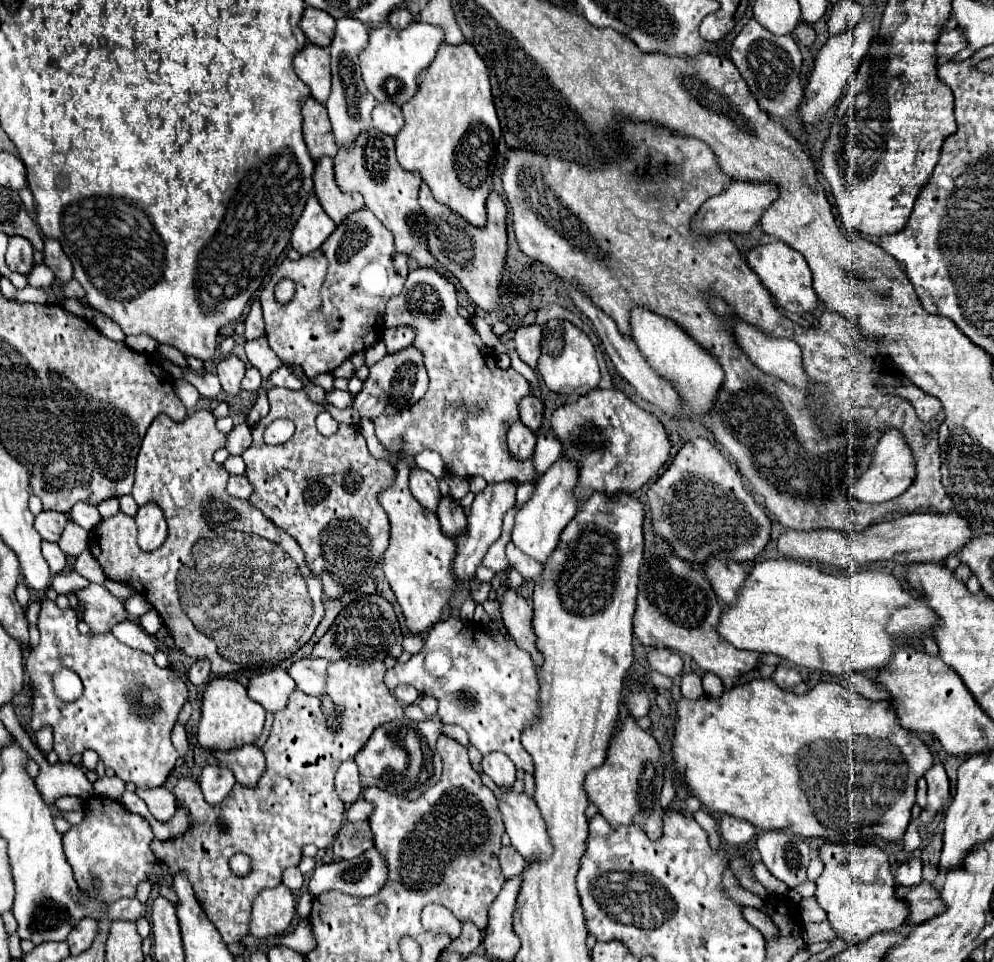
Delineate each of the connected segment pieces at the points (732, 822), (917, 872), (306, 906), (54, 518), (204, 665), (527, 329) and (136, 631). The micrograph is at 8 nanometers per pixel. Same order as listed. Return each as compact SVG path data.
M724 814L720 824L720 836L724 838L724 842L728 846L740 846L740 844L748 844L754 836L756 836L756 828L750 826L746 820L738 820L734 816Z
M910 858L902 862L896 870L896 880L902 886L914 886L922 882L922 862L920 858Z
M304 892L302 896L300 896L300 900L298 900L298 908L296 908L296 914L300 916L300 918L308 918L308 914L310 914L310 906L312 906L312 894L310 892Z
M42 510L38 516L36 516L36 522L34 522L38 534L48 540L48 542L58 542L60 536L62 536L62 530L66 526L66 514L58 514L58 512L46 512Z
M196 660L188 672L188 680L196 686L204 686L210 678L210 660Z
M526 324L514 332L514 344L520 354L520 358L530 364L530 368L536 372L536 362L540 356L540 340L542 340L542 326L538 324Z
M124 620L122 626L114 626L114 632L112 632L120 642L128 644L130 648L138 648L142 652L148 652L148 654L156 654L158 652L158 644L152 636L148 636L138 624L130 622L130 620Z

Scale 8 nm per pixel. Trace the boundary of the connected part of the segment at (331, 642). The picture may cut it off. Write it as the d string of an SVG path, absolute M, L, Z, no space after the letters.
M378 594L360 596L348 604L338 616L330 630L312 648L312 658L326 658L330 662L346 660L352 664L364 664L370 660L384 660L386 656L402 654L402 630L398 618L388 600Z

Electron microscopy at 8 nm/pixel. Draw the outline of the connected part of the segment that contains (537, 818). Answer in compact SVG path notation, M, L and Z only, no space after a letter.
M508 788L504 800L498 802L506 832L522 858L528 864L548 860L554 852L554 846L538 806L524 792L516 794L512 788Z

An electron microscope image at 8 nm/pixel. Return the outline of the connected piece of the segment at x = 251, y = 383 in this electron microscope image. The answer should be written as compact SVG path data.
M248 368L246 370L246 376L242 380L242 390L246 392L256 392L260 388L260 382L262 382L262 376L256 368Z

